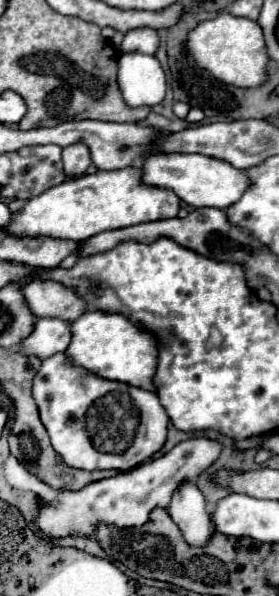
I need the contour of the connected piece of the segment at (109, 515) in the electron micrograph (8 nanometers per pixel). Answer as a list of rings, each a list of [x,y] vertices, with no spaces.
[[[189,438],[177,444],[171,452],[163,454],[157,460],[149,460],[129,472],[117,474],[113,478],[97,480],[87,484],[81,490],[63,490],[57,500],[39,498],[39,514],[35,516],[35,526],[47,538],[67,538],[81,536],[91,538],[99,532],[101,524],[117,528],[139,528],[149,520],[153,508],[167,508],[175,490],[181,484],[195,480],[203,474],[219,456],[221,446],[215,440],[207,438]]]

